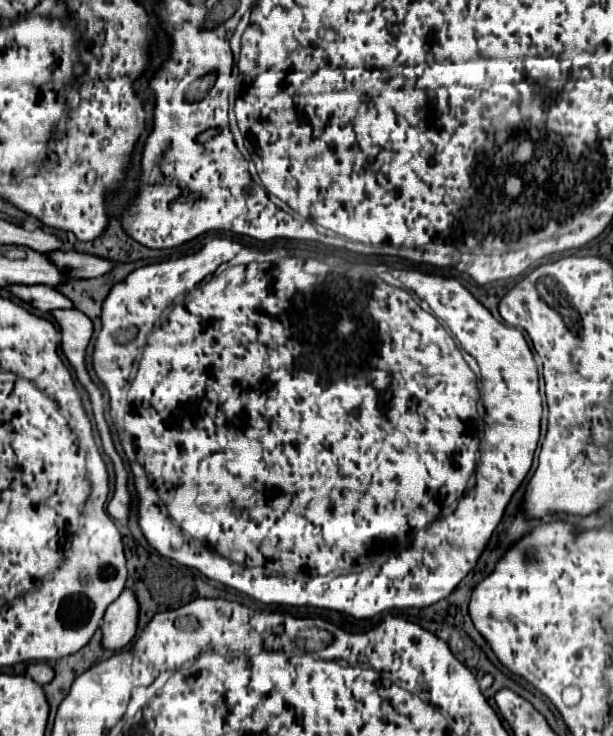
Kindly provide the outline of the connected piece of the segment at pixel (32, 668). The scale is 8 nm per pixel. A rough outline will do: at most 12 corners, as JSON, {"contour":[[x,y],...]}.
{"contour":[[30,663],[26,675],[46,685],[54,671],[46,663]]}

